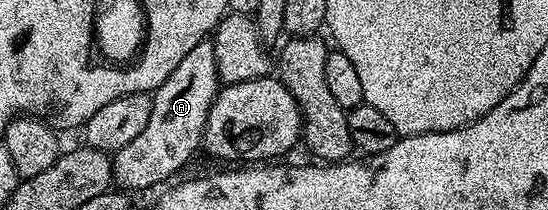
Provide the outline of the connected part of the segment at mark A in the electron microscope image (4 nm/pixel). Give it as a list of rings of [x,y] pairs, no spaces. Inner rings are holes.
[[[206,38],[193,45],[191,52],[181,60],[181,65],[177,65],[177,69],[173,69],[173,73],[169,73],[166,81],[151,95],[153,113],[149,113],[149,125],[145,125],[140,135],[129,141],[125,149],[114,152],[111,160],[114,186],[136,193],[174,180],[174,175],[194,157],[195,150],[200,150],[205,121],[220,86],[213,45],[211,39]]]

